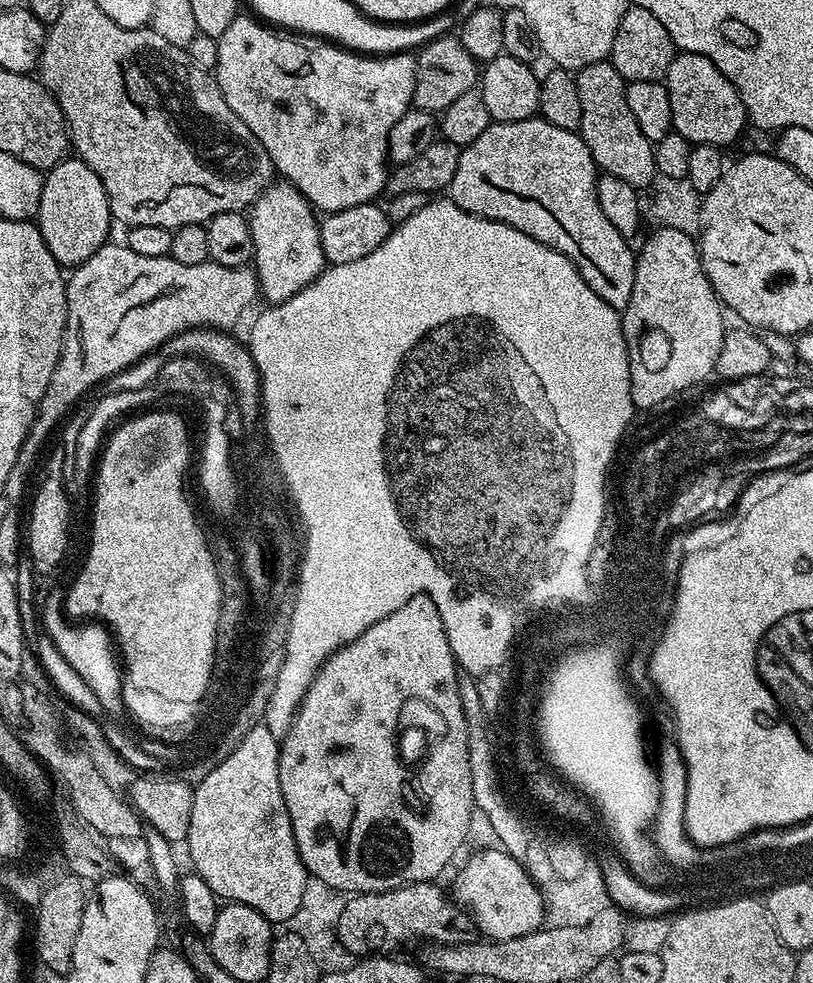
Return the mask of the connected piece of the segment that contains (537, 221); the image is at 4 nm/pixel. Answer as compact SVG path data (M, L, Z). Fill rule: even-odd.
M543 118L493 122L489 128L482 130L482 134L478 134L478 138L474 138L474 142L461 147L450 198L470 214L514 226L514 230L522 230L522 234L530 234L538 242L558 250L576 267L578 274L582 274L586 286L590 286L602 302L623 310L634 290L636 252L628 245L631 243L625 236L614 230L606 214L602 214L596 193L597 175L594 158L579 131L562 130L562 126L554 126Z

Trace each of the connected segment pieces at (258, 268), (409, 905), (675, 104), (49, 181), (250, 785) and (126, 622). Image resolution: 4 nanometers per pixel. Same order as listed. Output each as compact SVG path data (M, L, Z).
M269 184L252 204L248 225L254 242L252 258L258 292L263 299L264 296L268 299L269 305L283 304L307 284L317 280L324 271L326 261L320 237L320 220L306 197L293 184Z
M439 883L407 884L389 892L361 892L344 900L344 909L337 922L337 938L350 953L363 958L369 954L392 954L395 948L408 944L411 940L428 940L433 945L470 943L474 940L474 921L465 909L456 903L447 891L439 888Z
M680 52L672 57L666 83L670 94L672 127L678 134L682 134L682 138L686 138L689 144L725 146L724 144L734 143L743 134L744 124L746 128L749 119L740 92L728 81L726 74L722 74L722 70L718 70L718 66L714 66L714 62L710 62L710 58L706 58L702 54Z
M66 158L47 169L42 186L42 202L38 227L50 254L62 266L86 262L109 239L108 227L113 227L108 195L94 170L79 158Z
M257 722L250 731L245 734L236 749L226 757L219 765L209 770L205 778L195 785L192 797L194 798L194 806L190 810L190 830L188 831L188 839L186 847L188 847L188 856L192 859L195 875L206 878L206 886L210 886L210 890L214 890L214 894L221 901L231 902L233 904L245 904L254 910L258 910L258 914L262 914L270 922L285 922L294 914L298 906L301 905L302 894L306 891L307 882L310 879L308 868L302 862L302 858L298 854L298 846L294 842L294 830L292 829L292 819L286 810L286 802L282 798L282 786L280 785L280 745L281 741L274 734L270 734L270 730L262 722Z
M164 410L168 412L144 412L141 416L125 419L120 429L116 433L113 431L107 437L106 443L102 448L102 455L98 460L98 471L94 476L94 484L96 480L96 509L92 512L92 545L88 548L88 557L84 560L84 569L76 576L76 581L69 588L66 588L66 612L69 617L84 616L80 618L91 618L96 622L103 622L114 633L115 643L118 645L119 655L122 657L124 668L132 671L132 676L136 676L136 680L140 680L140 684L148 684L148 688L156 688L156 692L164 692L164 696L176 696L176 700L192 700L192 696L200 696L200 688L204 688L204 680L208 680L208 660L215 660L216 656L212 652L212 628L216 628L217 620L217 591L214 584L216 580L216 572L210 568L208 551L204 548L204 540L200 540L200 532L196 532L196 520L192 520L192 512L188 512L188 504L184 504L184 492L180 492L180 476L184 476L184 460L188 460L190 456L190 444L194 441L191 435L188 435L188 424L174 410Z

